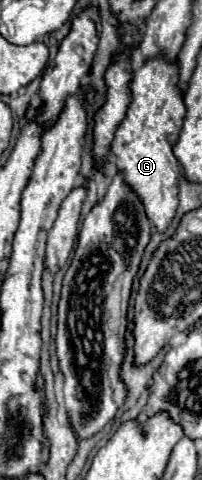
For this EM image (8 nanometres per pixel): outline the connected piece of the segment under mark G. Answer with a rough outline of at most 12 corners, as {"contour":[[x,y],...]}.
{"contour":[[176,64],[134,72],[112,152],[156,232],[178,208]]}

